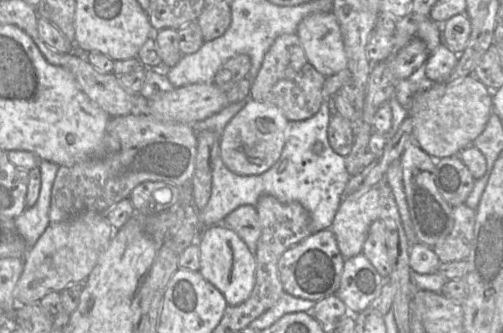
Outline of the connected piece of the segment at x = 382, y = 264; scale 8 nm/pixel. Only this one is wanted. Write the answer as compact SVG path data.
M375 220L368 231L362 254L370 261L377 272L387 279L391 273L388 256L386 228L382 220Z

